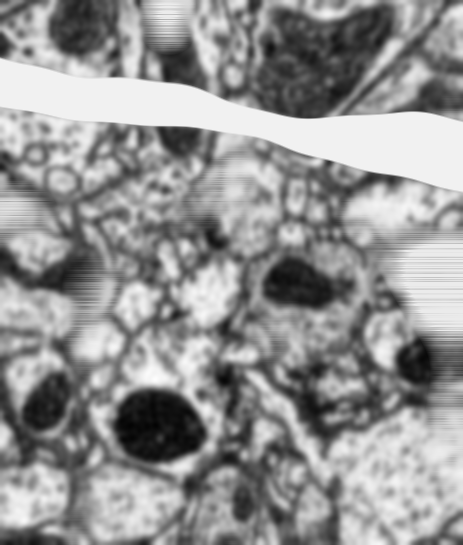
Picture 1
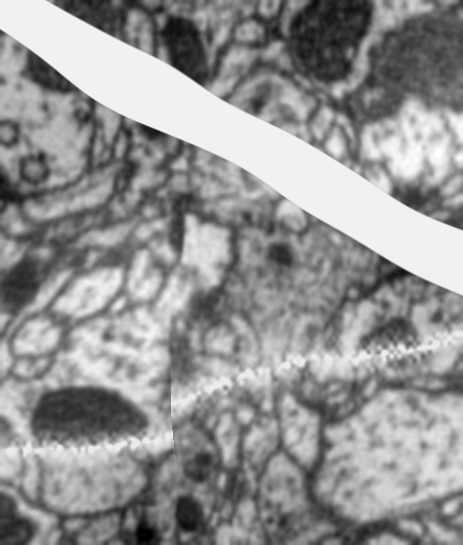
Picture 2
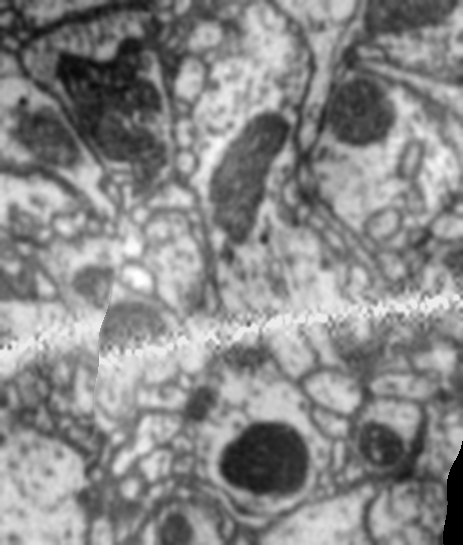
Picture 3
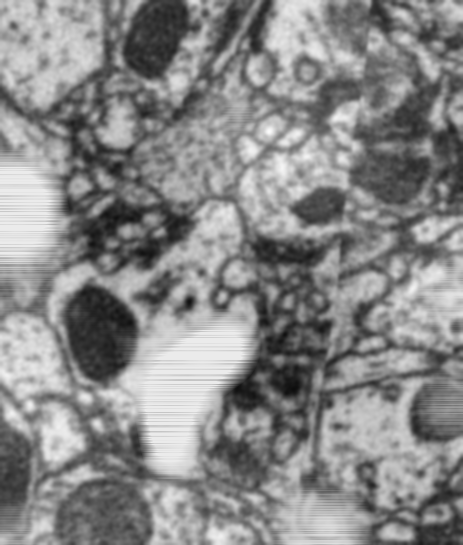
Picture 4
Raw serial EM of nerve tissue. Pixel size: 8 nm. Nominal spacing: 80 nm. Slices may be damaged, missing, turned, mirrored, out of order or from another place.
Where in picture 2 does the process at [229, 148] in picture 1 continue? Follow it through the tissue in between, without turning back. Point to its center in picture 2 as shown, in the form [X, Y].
[237, 62]

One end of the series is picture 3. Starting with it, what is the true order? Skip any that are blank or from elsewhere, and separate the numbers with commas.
3, 1, 2, 4

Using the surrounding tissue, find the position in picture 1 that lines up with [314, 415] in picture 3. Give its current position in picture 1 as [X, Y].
[109, 375]

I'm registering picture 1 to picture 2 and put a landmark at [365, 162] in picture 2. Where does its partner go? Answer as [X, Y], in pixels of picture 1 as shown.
[350, 223]

